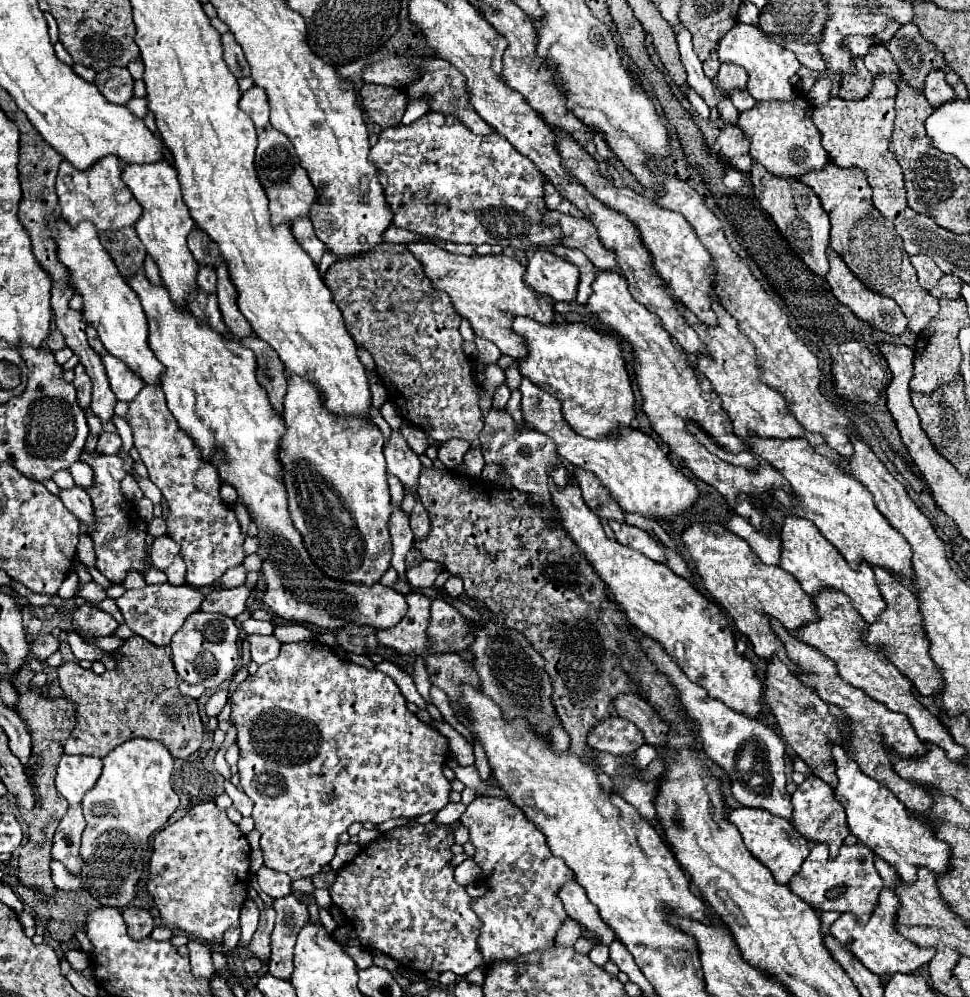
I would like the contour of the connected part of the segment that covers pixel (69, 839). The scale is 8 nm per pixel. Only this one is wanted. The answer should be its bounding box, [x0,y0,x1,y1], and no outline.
[53,808,85,874]

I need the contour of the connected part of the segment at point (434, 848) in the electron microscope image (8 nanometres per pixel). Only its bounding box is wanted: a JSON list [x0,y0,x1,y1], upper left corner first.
[329,822,483,976]

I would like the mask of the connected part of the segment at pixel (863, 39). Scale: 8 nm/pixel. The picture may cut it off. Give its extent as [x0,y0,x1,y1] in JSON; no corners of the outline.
[845,36,875,56]

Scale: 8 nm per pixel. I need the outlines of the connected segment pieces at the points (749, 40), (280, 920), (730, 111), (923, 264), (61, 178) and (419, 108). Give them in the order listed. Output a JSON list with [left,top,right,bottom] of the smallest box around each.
[[719,22,799,100],[269,894,309,980],[717,96,739,124],[909,254,943,288],[55,156,141,230],[403,96,429,124]]

